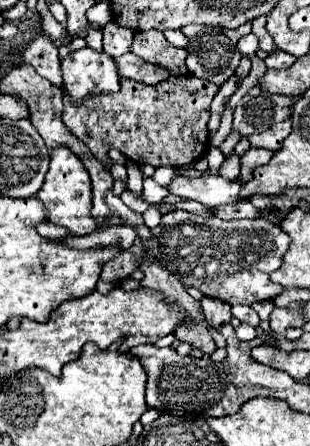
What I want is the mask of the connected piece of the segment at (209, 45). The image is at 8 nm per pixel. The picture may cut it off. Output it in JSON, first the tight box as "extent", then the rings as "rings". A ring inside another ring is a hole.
{"extent":[181,21,252,87],"rings":[[[252,21],[237,27],[237,29],[233,29],[233,31],[229,31],[229,29],[223,29],[223,31],[220,31],[219,27],[207,27],[202,25],[187,25],[185,29],[181,27],[183,35],[189,39],[189,45],[185,47],[185,51],[187,51],[185,65],[187,65],[189,73],[193,73],[195,77],[207,79],[207,81],[215,83],[217,87],[221,87],[221,85],[223,85],[229,77],[233,77],[233,75],[235,75],[235,71],[237,71],[237,67],[239,67],[239,65],[223,65],[223,63],[239,63],[241,55],[239,55],[239,51],[237,51],[237,49],[233,51],[233,47],[235,47],[237,39],[251,33],[251,29]],[[221,43],[223,43],[223,45],[231,45],[231,51],[229,51],[229,49],[227,49],[227,51],[223,49],[223,53],[221,55],[221,51],[219,52],[219,45],[221,45]],[[215,49],[217,49],[217,61],[219,61],[218,65],[216,65],[213,61]]]}

